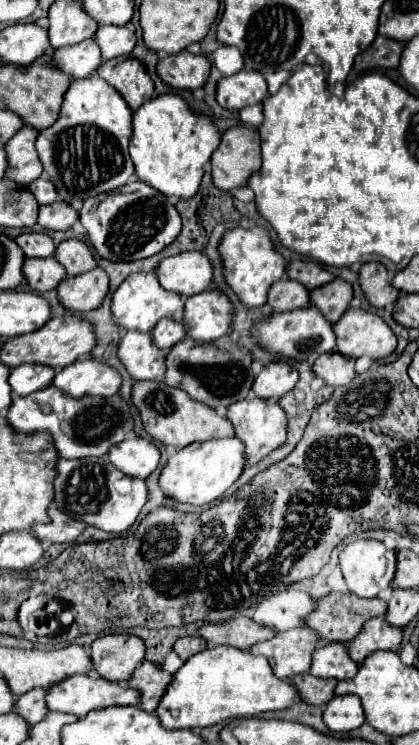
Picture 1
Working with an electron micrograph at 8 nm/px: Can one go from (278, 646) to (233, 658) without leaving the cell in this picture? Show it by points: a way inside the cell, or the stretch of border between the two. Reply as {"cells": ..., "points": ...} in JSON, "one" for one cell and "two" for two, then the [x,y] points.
{"cells":"two","points":[[249,650],[253,655],[264,656],[265,659],[268,659],[276,676],[284,680],[290,680]]}

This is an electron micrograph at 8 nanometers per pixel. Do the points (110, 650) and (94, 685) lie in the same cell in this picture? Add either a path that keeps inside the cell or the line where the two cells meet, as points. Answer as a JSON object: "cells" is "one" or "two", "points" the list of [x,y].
{"cells":"two","points":[[94,672],[97,673],[97,675],[100,675],[102,678],[105,678],[106,680],[111,680],[113,683],[129,681]]}

